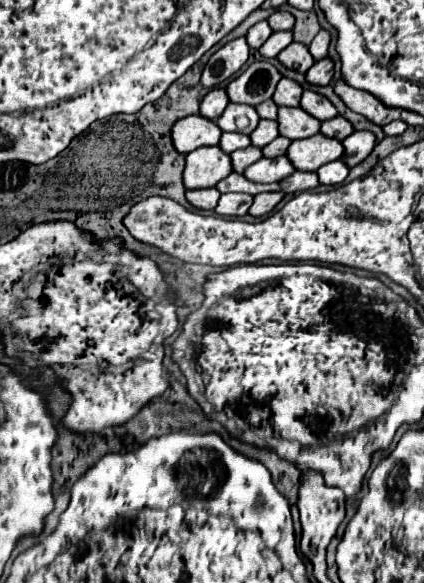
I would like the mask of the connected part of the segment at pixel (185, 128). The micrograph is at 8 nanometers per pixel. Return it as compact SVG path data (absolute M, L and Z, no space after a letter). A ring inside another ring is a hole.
M193 114L193 116L185 116L177 120L171 134L173 134L175 148L183 154L189 154L201 146L219 144L223 132L213 120L207 120L201 114Z

